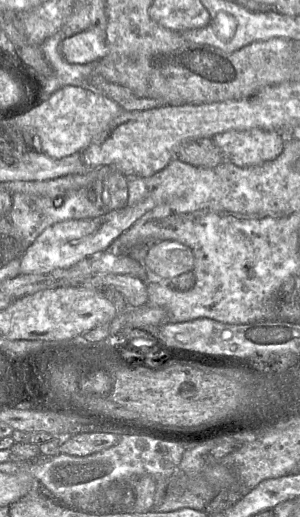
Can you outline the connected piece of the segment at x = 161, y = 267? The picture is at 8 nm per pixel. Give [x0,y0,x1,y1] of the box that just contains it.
[143,240,195,282]

